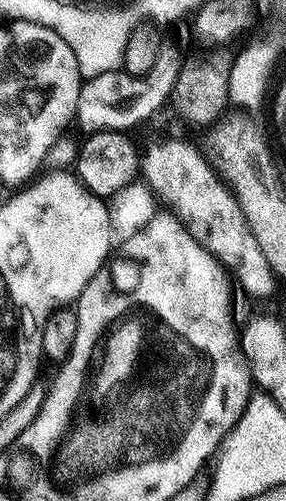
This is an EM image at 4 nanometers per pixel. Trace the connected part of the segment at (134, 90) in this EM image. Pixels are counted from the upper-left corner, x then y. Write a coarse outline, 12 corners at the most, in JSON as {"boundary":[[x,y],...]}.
{"boundary":[[165,40],[142,76],[86,79],[76,126],[132,131],[170,101],[182,67]]}

